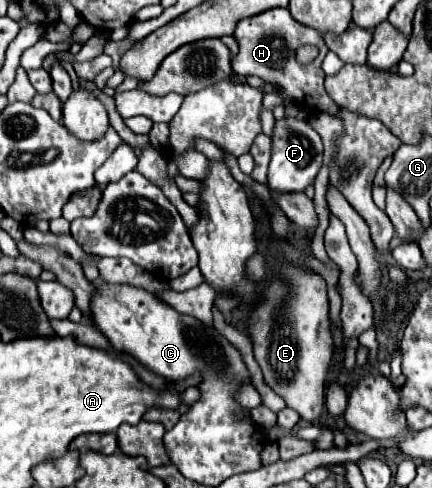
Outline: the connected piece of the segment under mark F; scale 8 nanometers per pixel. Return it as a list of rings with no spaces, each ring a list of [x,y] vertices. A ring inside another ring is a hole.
[[[283,118],[275,122],[275,136],[273,136],[273,156],[269,164],[269,188],[279,194],[291,192],[305,192],[307,186],[313,184],[319,168],[323,164],[323,144],[319,134],[303,120],[297,118]]]

